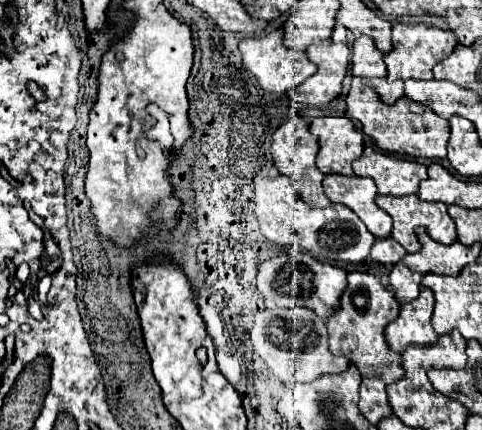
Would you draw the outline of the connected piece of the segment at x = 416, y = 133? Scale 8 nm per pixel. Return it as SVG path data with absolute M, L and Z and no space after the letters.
M360 77L352 79L350 93L346 97L346 111L352 119L362 123L362 131L374 139L374 143L388 153L410 155L410 157L428 157L428 159L444 159L446 143L450 137L450 125L446 119L426 109L426 105L418 105L416 101L402 97L394 105L386 105L380 101L378 93L362 83Z

